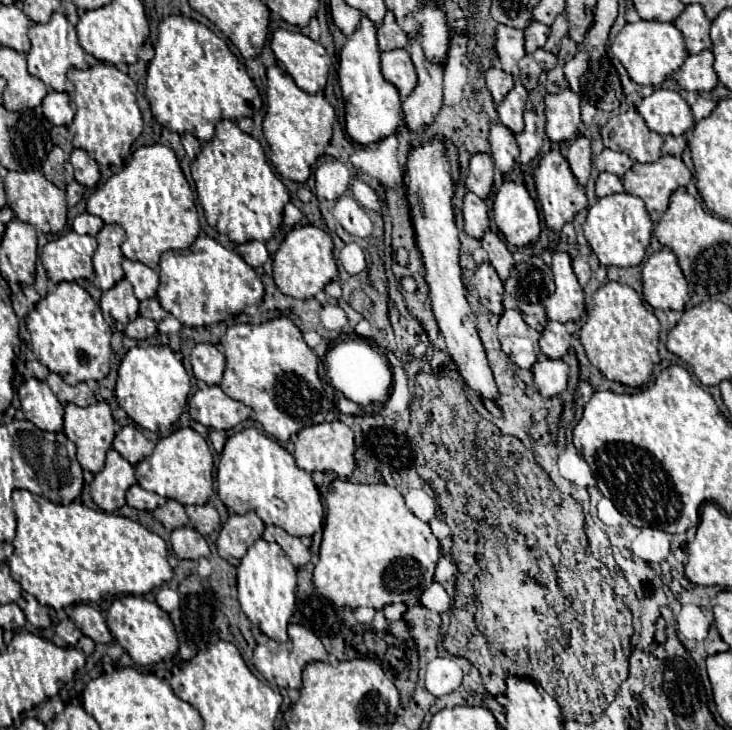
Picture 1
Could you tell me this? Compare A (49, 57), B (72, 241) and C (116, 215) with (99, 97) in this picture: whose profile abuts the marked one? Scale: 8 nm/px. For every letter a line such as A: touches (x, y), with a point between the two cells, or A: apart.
A: touches (77, 69)
B: apart
C: touches (127, 161)

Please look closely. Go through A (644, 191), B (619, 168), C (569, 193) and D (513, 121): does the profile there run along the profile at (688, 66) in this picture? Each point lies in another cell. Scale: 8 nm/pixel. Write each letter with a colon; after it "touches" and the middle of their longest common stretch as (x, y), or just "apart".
A: apart
B: apart
C: apart
D: apart

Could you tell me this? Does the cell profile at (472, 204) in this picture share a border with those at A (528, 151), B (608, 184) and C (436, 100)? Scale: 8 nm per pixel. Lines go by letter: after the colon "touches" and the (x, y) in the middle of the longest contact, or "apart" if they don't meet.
A: apart
B: apart
C: apart

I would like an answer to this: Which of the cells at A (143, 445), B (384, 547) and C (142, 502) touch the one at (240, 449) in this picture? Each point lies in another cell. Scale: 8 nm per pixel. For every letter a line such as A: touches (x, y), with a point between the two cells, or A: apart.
A: apart
B: touches (325, 511)
C: apart

